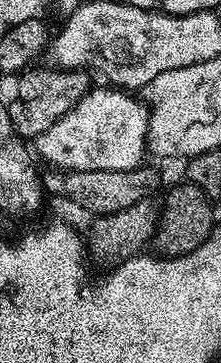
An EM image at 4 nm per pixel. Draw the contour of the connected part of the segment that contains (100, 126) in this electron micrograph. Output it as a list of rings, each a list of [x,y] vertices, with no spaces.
[[[96,88],[89,89],[86,96],[82,96],[82,100],[78,100],[78,104],[74,104],[74,108],[70,108],[70,112],[66,112],[66,116],[59,118],[54,124],[50,124],[50,128],[46,128],[46,132],[42,132],[34,139],[35,153],[45,158],[49,162],[49,167],[55,168],[60,172],[67,172],[70,170],[129,170],[130,168],[138,168],[145,165],[146,151],[148,149],[148,112],[149,107],[143,101],[140,102],[129,91],[123,88],[107,88],[108,90],[96,90]]]

